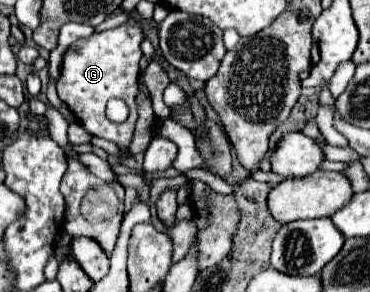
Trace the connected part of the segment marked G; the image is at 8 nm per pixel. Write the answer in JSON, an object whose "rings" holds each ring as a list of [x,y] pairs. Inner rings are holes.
{"rings":[[[128,21],[116,29],[94,33],[88,39],[80,39],[66,53],[60,81],[56,85],[58,97],[70,107],[70,111],[76,115],[80,125],[90,135],[108,139],[116,143],[120,149],[126,149],[130,145],[134,123],[138,117],[134,97],[138,89],[138,61],[142,57],[140,51],[142,39],[144,39],[144,31],[134,21]],[[112,97],[124,99],[124,103],[130,107],[130,115],[124,123],[114,123],[106,117],[106,103]]]}

